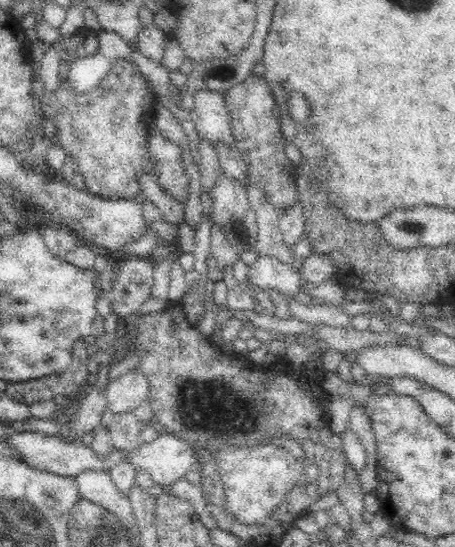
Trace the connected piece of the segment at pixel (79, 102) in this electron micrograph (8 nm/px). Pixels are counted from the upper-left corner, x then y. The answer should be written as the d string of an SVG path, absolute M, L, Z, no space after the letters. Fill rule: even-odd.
M126 59L118 61L112 70L88 92L74 90L67 78L59 79L60 83L54 92L42 86L41 101L45 108L43 114L46 120L51 120L53 126L48 150L59 147L64 150L66 156L72 157L77 166L77 176L84 179L87 189L96 197L110 200L132 200L139 197L138 174L142 168L150 164L154 165L147 147L148 130L138 130L138 126L140 122L144 122L144 116L152 112L152 102L157 101L151 87L154 83L149 82L145 76L144 86L140 90L140 94L144 96L140 96L138 90L134 90L134 76L142 75L137 64ZM108 76L112 76L114 82L118 82L118 76L126 76L126 84L122 88L120 84L108 86L106 84ZM128 114L132 122L126 122Z

